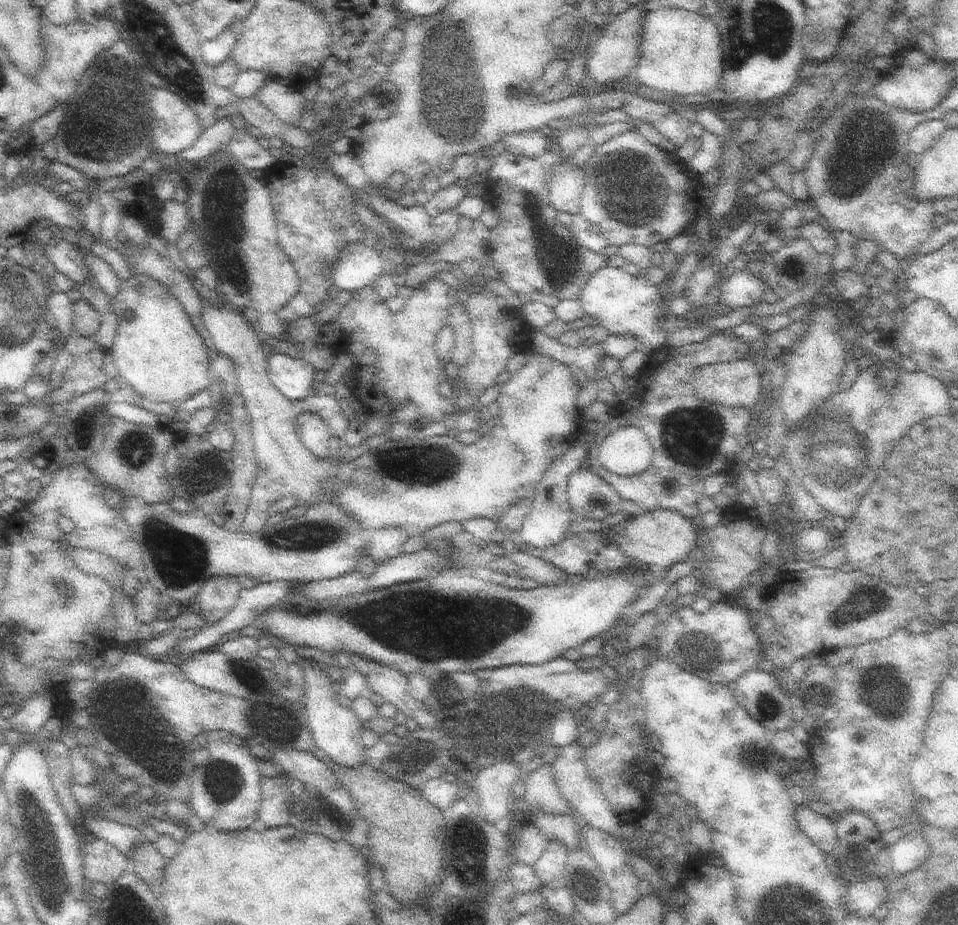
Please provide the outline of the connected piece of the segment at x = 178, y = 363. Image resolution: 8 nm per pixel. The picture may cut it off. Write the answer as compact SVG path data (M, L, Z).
M133 272L133 276L127 280L119 280L119 284L121 286L119 286L117 298L109 298L111 312L117 318L117 330L111 344L111 354L119 374L125 378L125 382L129 382L129 394L139 396L153 404L173 406L173 404L181 404L189 400L201 390L215 388L213 386L215 380L211 380L211 374L209 374L211 360L209 360L207 348L203 340L199 338L197 330L193 328L193 324L189 322L187 314L183 312L181 304L157 280L139 272Z

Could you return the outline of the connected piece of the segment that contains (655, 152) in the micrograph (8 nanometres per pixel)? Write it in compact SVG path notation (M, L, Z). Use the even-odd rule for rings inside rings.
M637 130L623 132L619 136L609 138L607 142L595 146L595 152L589 156L587 164L583 166L585 184L581 192L579 202L579 214L589 222L595 224L609 246L623 246L623 244L637 244L645 248L653 248L653 244L667 242L679 234L685 234L689 226L695 228L697 214L707 212L703 208L703 182L697 176L691 180L689 168L683 160L675 158L673 154L667 154L659 150L657 146L649 144Z

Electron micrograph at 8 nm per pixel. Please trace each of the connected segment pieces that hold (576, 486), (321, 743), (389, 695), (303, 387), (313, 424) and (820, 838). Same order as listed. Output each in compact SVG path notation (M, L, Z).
M587 466L573 472L567 480L569 510L577 518L601 522L621 510L619 494Z
M297 662L297 666L303 672L303 704L305 704L305 716L307 716L307 728L311 730L313 742L317 746L317 750L323 750L323 754L329 758L329 762L333 764L341 764L347 768L355 768L359 764L365 766L363 762L363 752L365 748L361 748L361 732L365 726L361 726L359 718L353 714L351 708L343 708L337 702L337 688L329 686L329 678L315 668L309 662Z
M349 654L349 658L353 664L353 670L357 670L365 678L369 690L373 694L379 694L385 704L395 706L399 714L417 722L419 728L425 728L425 730L439 728L441 722L437 722L433 712L423 702L417 702L411 698L407 690L407 676L403 676L397 668L389 668L385 664L379 664L375 660L369 660L357 654Z
M271 352L267 356L267 374L271 386L293 404L315 394L313 388L317 384L317 372L303 358L289 358L285 354Z
M299 412L295 416L295 424L297 424L297 436L301 440L301 444L313 452L313 456L317 458L325 458L327 454L327 446L329 446L329 438L333 438L329 426L313 412Z
M795 806L795 820L801 828L801 832L823 852L833 854L837 850L837 836L835 836L835 824L833 820L815 814L809 806Z

